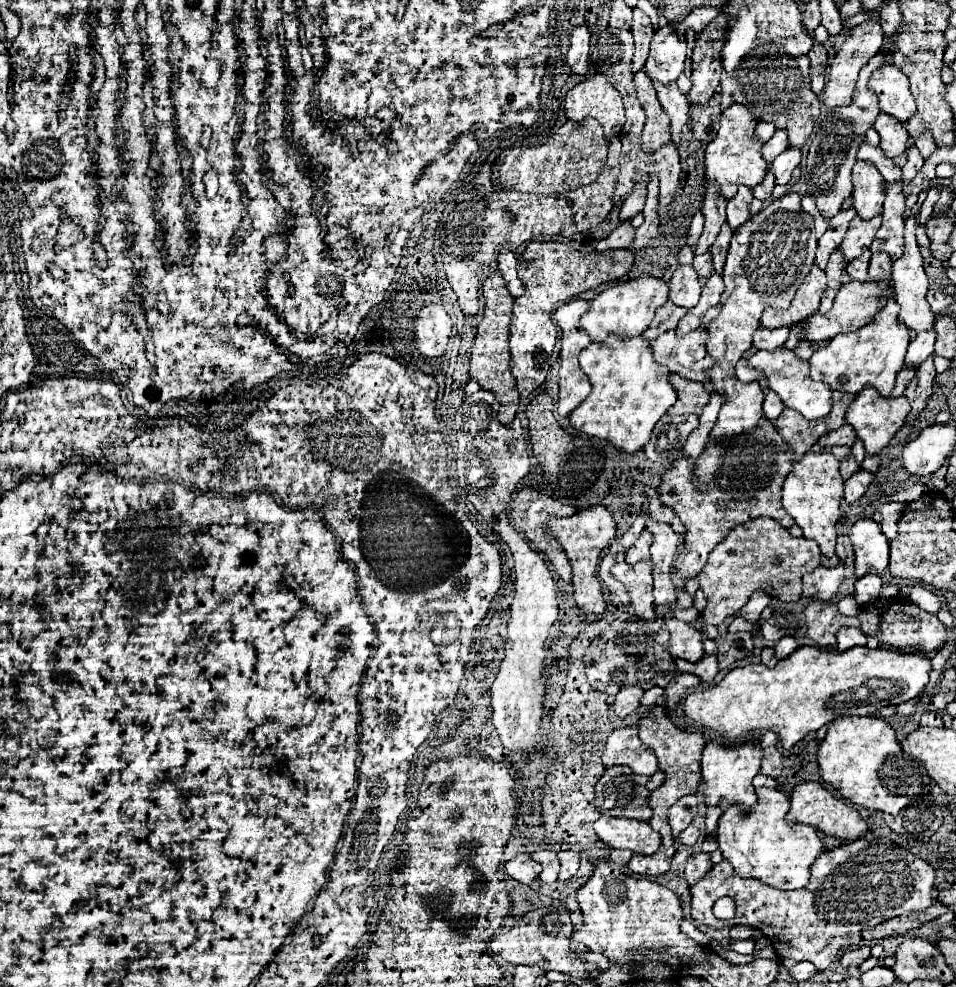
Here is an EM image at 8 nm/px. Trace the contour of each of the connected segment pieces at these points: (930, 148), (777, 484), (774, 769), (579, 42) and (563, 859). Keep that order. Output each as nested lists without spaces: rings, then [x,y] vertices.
[[[924,132],[924,136],[922,136],[922,138],[918,138],[914,144],[916,144],[916,148],[920,150],[920,154],[922,154],[922,158],[924,158],[924,160],[928,160],[928,158],[932,156],[932,152],[936,150],[936,144],[934,144],[934,140],[932,140],[932,134],[930,134],[930,132]]]
[[[762,418],[752,432],[734,436],[728,442],[708,444],[696,462],[686,458],[674,462],[662,476],[658,488],[662,504],[670,506],[687,529],[681,553],[674,562],[674,572],[686,580],[698,576],[714,546],[722,542],[734,526],[746,520],[768,516],[784,528],[794,526],[794,518],[780,502],[780,488],[790,474],[792,462],[794,452],[766,418]]]
[[[770,746],[770,748],[764,748],[764,760],[762,760],[762,768],[760,768],[760,774],[764,776],[770,776],[770,778],[778,778],[780,772],[782,772],[782,760],[780,760],[780,752],[776,746]]]
[[[580,24],[572,32],[568,58],[566,58],[574,74],[586,74],[588,72],[588,44],[590,44],[590,30],[586,24]]]
[[[558,852],[558,860],[562,864],[562,870],[558,874],[558,880],[570,880],[580,866],[580,854],[578,852]]]

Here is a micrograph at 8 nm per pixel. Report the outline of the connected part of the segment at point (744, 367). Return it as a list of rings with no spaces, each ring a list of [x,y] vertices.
[[[740,358],[740,360],[738,360],[738,364],[736,364],[736,376],[738,376],[740,380],[744,380],[744,382],[756,380],[756,372],[748,366],[746,358]]]

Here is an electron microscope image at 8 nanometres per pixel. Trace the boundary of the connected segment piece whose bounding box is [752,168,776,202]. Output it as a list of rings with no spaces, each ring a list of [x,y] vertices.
[[[768,168],[768,172],[766,172],[766,176],[764,176],[764,180],[756,186],[756,188],[752,188],[752,192],[754,192],[754,198],[758,198],[758,200],[762,200],[762,202],[766,202],[768,198],[770,198],[770,194],[772,194],[772,188],[774,188],[774,174],[770,172],[770,168]]]

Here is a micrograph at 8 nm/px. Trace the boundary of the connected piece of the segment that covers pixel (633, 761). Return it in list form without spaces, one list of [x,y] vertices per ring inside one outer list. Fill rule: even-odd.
[[[636,726],[614,730],[608,736],[602,762],[604,766],[624,764],[624,766],[630,766],[634,772],[656,772],[658,770],[658,760],[654,752],[648,750],[640,742]]]

